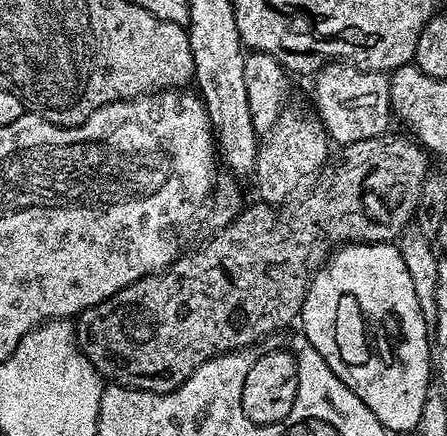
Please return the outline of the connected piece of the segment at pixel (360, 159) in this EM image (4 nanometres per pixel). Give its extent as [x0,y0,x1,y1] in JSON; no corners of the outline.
[74,133,429,395]

